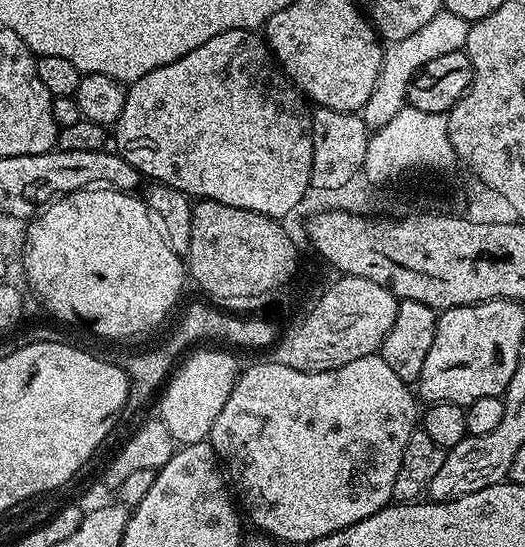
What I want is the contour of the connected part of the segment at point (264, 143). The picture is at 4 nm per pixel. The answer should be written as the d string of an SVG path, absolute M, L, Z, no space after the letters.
M233 28L227 32L221 32L216 34L216 38L208 38L208 42L204 42L204 46L196 46L196 50L192 50L188 54L184 54L184 58L180 58L176 62L168 62L168 66L160 66L156 70L152 70L148 74L144 74L144 78L133 81L129 85L126 101L124 102L124 110L120 114L117 124L113 125L112 128L112 144L116 149L118 155L125 158L125 160L136 169L136 171L143 177L151 176L151 181L157 182L159 184L166 184L170 188L175 188L181 192L186 193L187 196L191 198L201 198L203 200L215 200L220 202L224 206L236 206L240 210L252 210L256 214L264 214L265 216L272 216L275 218L283 218L302 199L306 196L306 191L311 191L312 185L310 183L310 171L312 170L312 130L310 129L310 118L312 115L311 109L308 107L306 109L306 104L308 105L307 97L303 96L301 92L295 88L294 83L291 82L290 77L282 71L277 60L274 59L274 53L270 51L265 39L257 31L248 28Z

